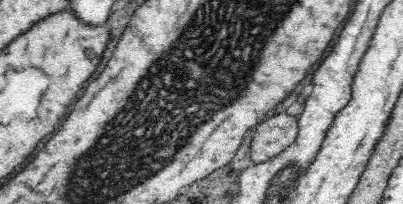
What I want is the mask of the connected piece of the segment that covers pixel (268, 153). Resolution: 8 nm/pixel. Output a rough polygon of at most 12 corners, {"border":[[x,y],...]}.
{"border":[[287,110],[260,121],[250,147],[253,162],[292,145],[298,116]]}

